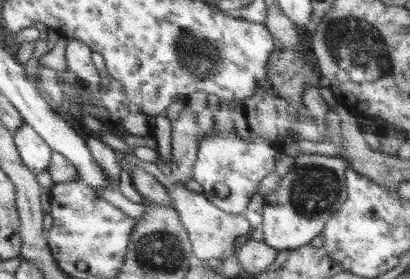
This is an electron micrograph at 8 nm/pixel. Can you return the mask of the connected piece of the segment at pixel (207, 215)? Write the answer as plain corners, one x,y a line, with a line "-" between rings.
136,157
136,167
143,168
145,172
152,174
165,187
169,196
172,197
174,208
179,214
181,225
187,231
192,253
201,261
206,263
209,259
224,260
235,255
237,246
235,245
237,238
250,234
253,230
244,213
232,214
218,208
209,198
202,192
198,193
185,188
182,183
175,182
172,175
165,175
156,165
156,163
147,163

